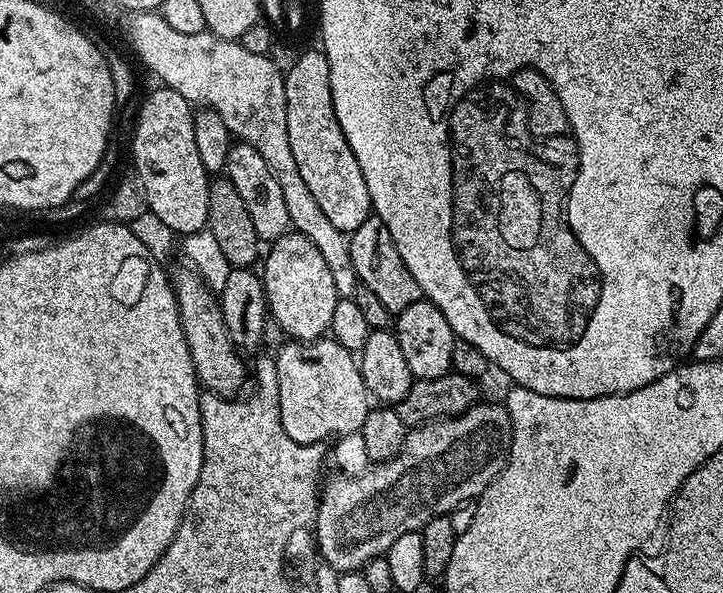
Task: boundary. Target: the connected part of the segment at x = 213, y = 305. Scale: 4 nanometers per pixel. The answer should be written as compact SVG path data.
M183 266L175 273L171 273L170 279L172 288L176 292L176 305L180 311L180 321L184 327L184 341L186 346L190 346L190 358L194 362L194 370L196 371L196 378L201 385L209 392L217 392L220 396L233 397L240 387L244 384L244 360L236 343L230 338L230 334L226 330L226 322L224 315L220 309L220 302L217 293L209 288L208 283L204 281L196 273L196 269L191 266Z

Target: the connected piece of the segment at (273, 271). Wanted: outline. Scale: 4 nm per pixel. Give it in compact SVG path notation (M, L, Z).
M295 230L271 241L269 248L272 249L269 252L267 249L262 260L262 279L271 319L285 332L285 337L301 342L321 339L331 329L338 299L334 277L330 275L322 253L310 238Z

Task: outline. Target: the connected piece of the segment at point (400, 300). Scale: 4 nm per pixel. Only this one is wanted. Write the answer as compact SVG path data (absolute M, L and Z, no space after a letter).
M370 215L358 230L354 230L348 236L348 249L350 250L350 262L354 262L356 279L363 287L369 288L377 298L382 301L382 306L390 310L393 314L399 314L406 310L406 306L414 306L414 302L422 299L422 293L418 282L414 282L414 274L406 270L406 262L402 262L402 254L398 254L398 246L394 246L394 238L390 238L390 230L386 230L386 222L378 215Z

